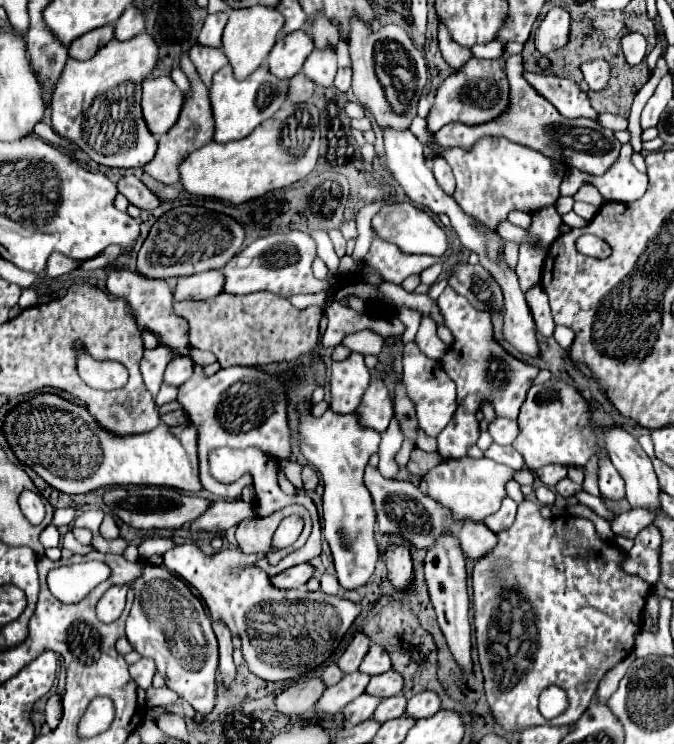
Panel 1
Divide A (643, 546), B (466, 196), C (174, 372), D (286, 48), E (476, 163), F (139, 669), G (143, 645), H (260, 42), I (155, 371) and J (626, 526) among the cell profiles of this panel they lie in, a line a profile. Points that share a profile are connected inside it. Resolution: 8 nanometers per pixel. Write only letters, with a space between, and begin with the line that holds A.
A
B E
C
D
F
G
H
I
J

